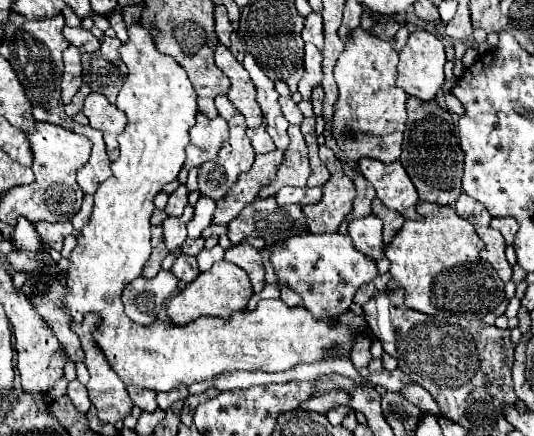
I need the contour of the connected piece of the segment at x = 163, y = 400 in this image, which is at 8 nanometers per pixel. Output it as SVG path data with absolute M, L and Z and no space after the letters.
M170 391L170 393L158 393L158 407L162 409L162 411L166 411L172 403L176 403L176 401L182 401L182 399L186 399L188 397L188 391L184 391L184 395L180 393L180 395L176 395L178 391Z

